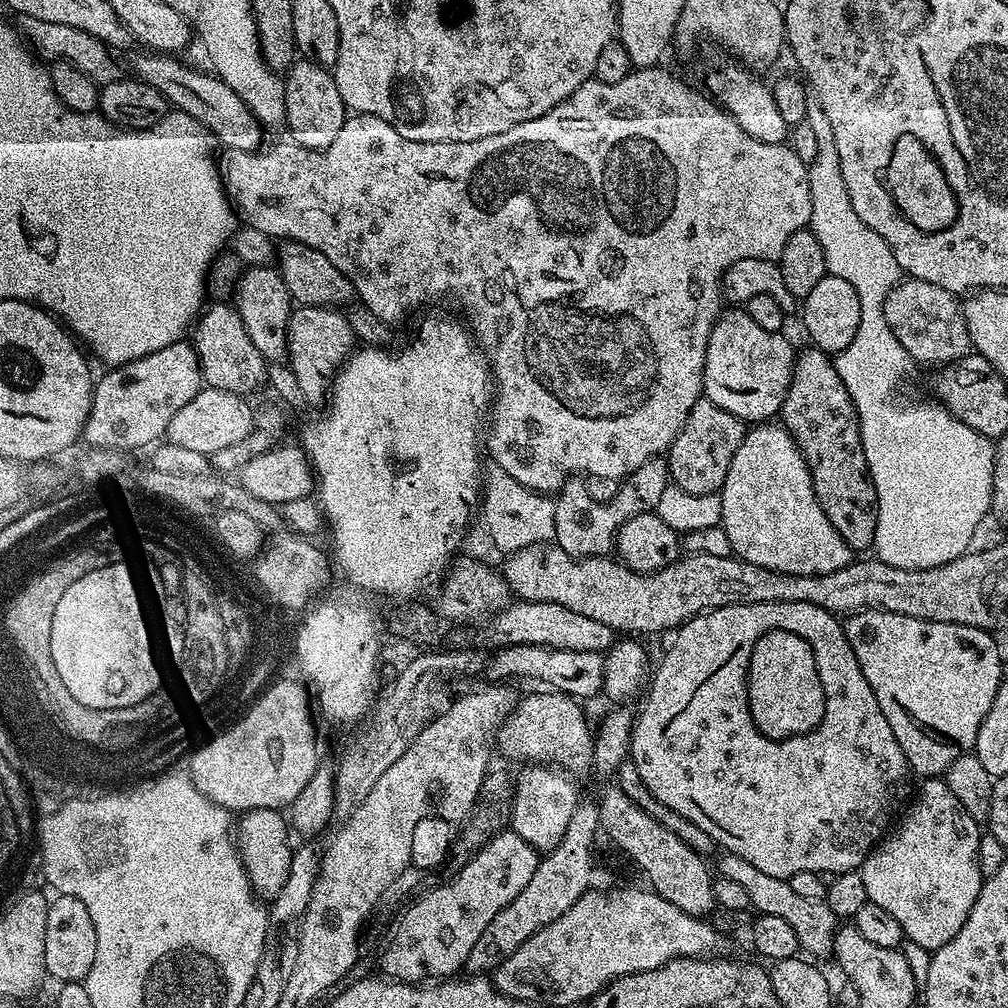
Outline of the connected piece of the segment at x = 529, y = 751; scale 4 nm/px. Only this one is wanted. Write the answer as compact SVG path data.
M540 690L544 692L536 692L533 696L528 696L519 701L516 707L512 709L511 712L508 713L507 716L504 717L501 725L500 730L498 733L498 752L500 752L504 756L509 756L512 760L524 760L520 762L531 762L532 764L547 764L549 766L556 765L559 766L561 769L567 770L569 773L577 774L576 772L584 772L587 768L590 768L590 765L593 763L594 760L594 732L588 729L588 722L584 718L584 712L582 709L579 708L577 701L573 699L573 697L565 696L564 693L558 692L555 690Z

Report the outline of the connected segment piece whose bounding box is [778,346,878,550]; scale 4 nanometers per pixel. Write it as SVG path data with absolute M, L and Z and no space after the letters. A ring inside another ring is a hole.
M808 346L796 357L792 381L778 413L782 427L796 440L812 475L811 481L826 518L853 550L872 548L878 522L876 491L862 450L854 402L838 374L833 357Z

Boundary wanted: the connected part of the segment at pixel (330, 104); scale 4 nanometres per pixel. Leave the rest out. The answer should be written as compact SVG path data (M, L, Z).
M303 58L297 59L283 77L286 98L284 124L291 143L308 148L311 152L323 152L338 138L346 119L342 94L338 94L335 75L325 65L315 64Z

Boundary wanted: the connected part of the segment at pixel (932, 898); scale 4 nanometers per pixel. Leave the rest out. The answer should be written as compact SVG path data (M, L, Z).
M928 778L921 784L924 785L916 801L909 806L904 817L899 817L900 829L893 836L885 835L869 852L858 871L862 874L862 883L866 885L869 900L890 910L898 926L902 926L905 937L920 948L935 950L946 946L946 942L950 942L950 938L962 930L980 893L982 877L978 870L978 842L982 828L966 812L966 806L954 796L944 778Z

